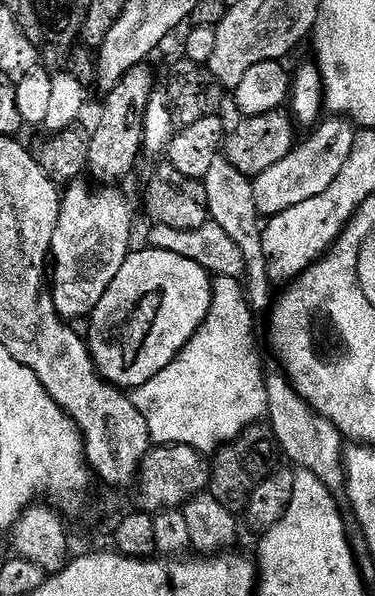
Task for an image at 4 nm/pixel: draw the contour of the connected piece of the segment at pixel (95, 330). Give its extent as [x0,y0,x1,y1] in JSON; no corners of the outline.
[85,247,213,391]

